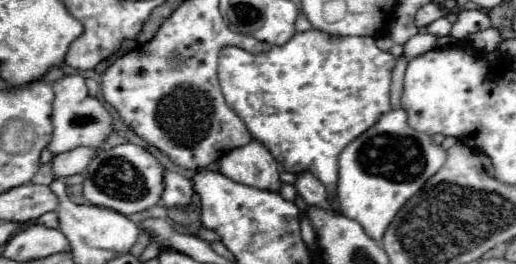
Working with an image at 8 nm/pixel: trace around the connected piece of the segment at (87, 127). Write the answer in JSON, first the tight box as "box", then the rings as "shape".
{"box":[48,75,112,155],"shape":[[[66,75],[60,81],[52,83],[54,89],[54,111],[52,111],[52,139],[48,143],[48,151],[58,155],[72,151],[76,147],[90,147],[90,149],[100,149],[108,135],[112,133],[112,115],[108,113],[102,103],[88,93],[86,81],[82,75]]]}

